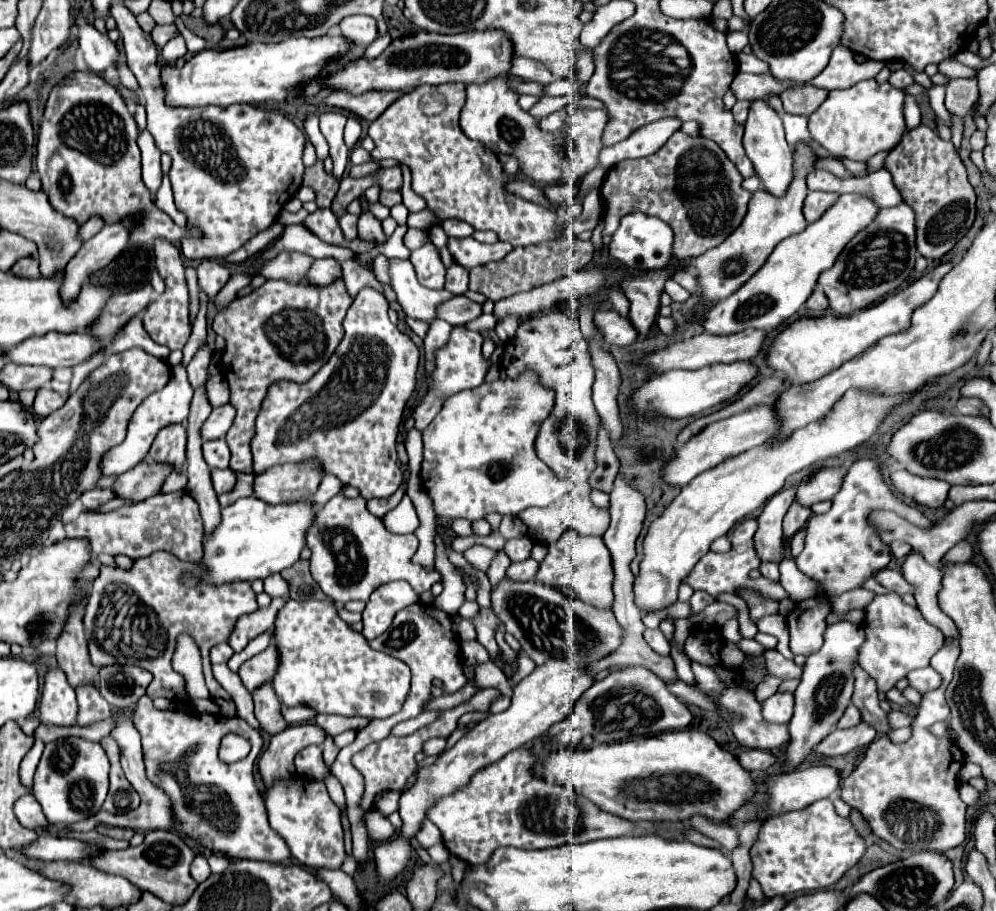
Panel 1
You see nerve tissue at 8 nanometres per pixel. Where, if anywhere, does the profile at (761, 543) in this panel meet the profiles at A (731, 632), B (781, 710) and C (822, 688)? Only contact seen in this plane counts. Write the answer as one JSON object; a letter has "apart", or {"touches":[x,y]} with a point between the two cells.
{"A":"apart","B":"apart","C":"apart"}

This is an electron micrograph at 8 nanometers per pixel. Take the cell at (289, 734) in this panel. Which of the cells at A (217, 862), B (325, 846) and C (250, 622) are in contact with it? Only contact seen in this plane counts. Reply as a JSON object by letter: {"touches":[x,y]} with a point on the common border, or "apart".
{"A":"apart","B":{"touches":[280,777]},"C":"apart"}

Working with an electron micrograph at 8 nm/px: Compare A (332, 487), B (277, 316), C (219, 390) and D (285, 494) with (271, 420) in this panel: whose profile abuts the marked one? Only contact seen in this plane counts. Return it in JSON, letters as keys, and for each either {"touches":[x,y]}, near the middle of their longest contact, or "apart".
{"A":{"touches":[335,477]},"B":{"touches":[294,381]},"C":"apart","D":{"touches":[293,463]}}

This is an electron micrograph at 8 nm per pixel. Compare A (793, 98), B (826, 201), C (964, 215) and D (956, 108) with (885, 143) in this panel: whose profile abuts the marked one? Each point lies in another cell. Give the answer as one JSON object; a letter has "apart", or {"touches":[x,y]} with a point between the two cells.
{"A":{"touches":[819,104]},"B":"apart","C":{"touches":[899,142]},"D":"apart"}

